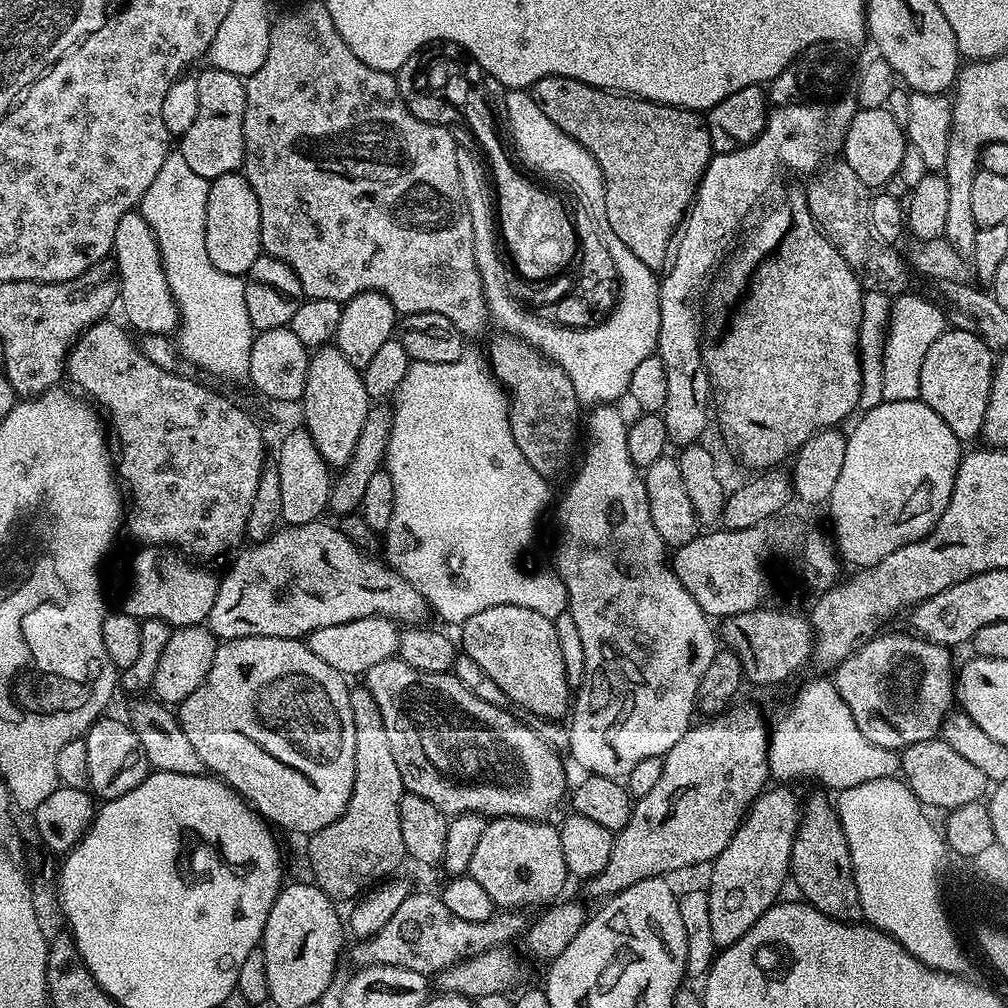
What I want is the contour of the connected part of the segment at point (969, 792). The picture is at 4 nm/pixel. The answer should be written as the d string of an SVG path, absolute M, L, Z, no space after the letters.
M942 739L909 744L899 753L899 758L899 771L902 773L903 782L917 796L920 803L929 809L951 810L967 804L979 804L989 791L990 781L986 774L982 774L982 770L978 770L967 758L962 758L958 750L946 746Z

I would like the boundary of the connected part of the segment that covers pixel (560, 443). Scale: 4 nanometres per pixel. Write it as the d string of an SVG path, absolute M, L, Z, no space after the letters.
M500 334L488 344L488 356L486 363L493 376L496 377L501 388L506 390L508 398L508 421L510 422L510 434L514 434L514 442L518 450L524 455L524 460L538 470L538 474L545 478L553 478L559 472L568 468L572 460L572 447L576 444L576 431L582 428L582 405L578 394L574 390L574 384L556 364L549 362L532 345L524 340L519 340L513 334Z

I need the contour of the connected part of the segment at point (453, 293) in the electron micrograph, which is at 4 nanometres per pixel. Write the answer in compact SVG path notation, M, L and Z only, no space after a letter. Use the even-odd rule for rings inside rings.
M319 7L316 8L310 9L309 12L292 12L271 25L266 62L262 63L262 68L253 76L247 77L244 85L246 110L242 171L258 198L260 246L263 255L281 260L294 274L298 274L298 282L302 282L302 290L307 299L330 298L347 302L363 292L381 292L383 296L390 298L397 313L405 316L442 314L442 318L450 318L450 322L454 322L454 326L465 337L476 336L484 327L489 327L490 317L482 278L478 274L478 264L474 262L474 226L458 170L458 154L461 149L445 125L422 122L422 118L414 118L406 102L402 102L395 75L374 70L374 66L366 66L366 62L362 62L362 58L358 58L354 50L346 46L346 42L342 42L342 34L338 34L330 14Z

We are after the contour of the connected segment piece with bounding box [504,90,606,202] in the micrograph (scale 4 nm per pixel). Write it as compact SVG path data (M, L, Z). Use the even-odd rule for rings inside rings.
M524 90L505 91L506 98L506 123L512 131L512 140L520 151L520 156L532 168L545 172L548 176L561 176L566 183L572 184L575 195L584 202L596 200L603 202L606 198L606 186L602 178L602 170L598 162L588 153L583 146L568 137L554 122L546 118L538 110L531 95Z

